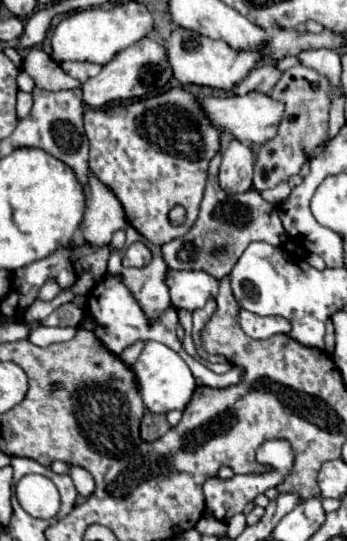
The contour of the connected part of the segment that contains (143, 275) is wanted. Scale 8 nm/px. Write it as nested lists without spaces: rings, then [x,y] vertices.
[[[127,226],[125,232],[127,232],[125,248],[139,240],[139,242],[145,242],[145,246],[147,246],[149,250],[155,250],[155,258],[151,260],[149,266],[145,266],[143,270],[137,270],[137,268],[125,268],[125,266],[121,264],[121,260],[123,260],[123,252],[111,252],[109,262],[107,262],[107,276],[109,276],[109,278],[119,278],[119,280],[127,286],[127,290],[131,292],[131,296],[137,300],[137,304],[139,304],[141,310],[145,312],[147,320],[157,320],[167,308],[171,308],[169,292],[167,292],[167,286],[165,286],[165,270],[167,270],[167,264],[165,264],[165,260],[163,260],[163,256],[161,256],[161,248],[155,246],[155,244],[151,244],[151,242],[147,242],[147,240],[145,240],[145,238],[133,228],[133,226]]]

